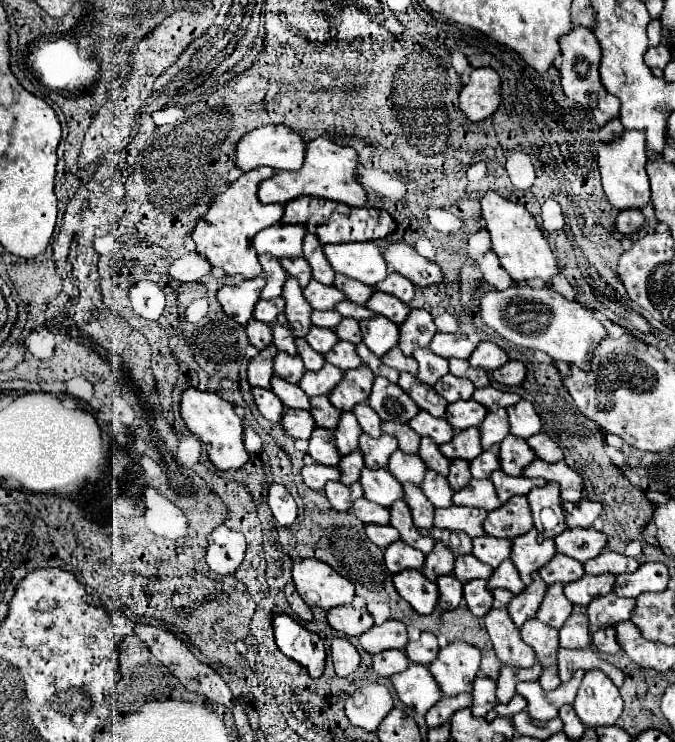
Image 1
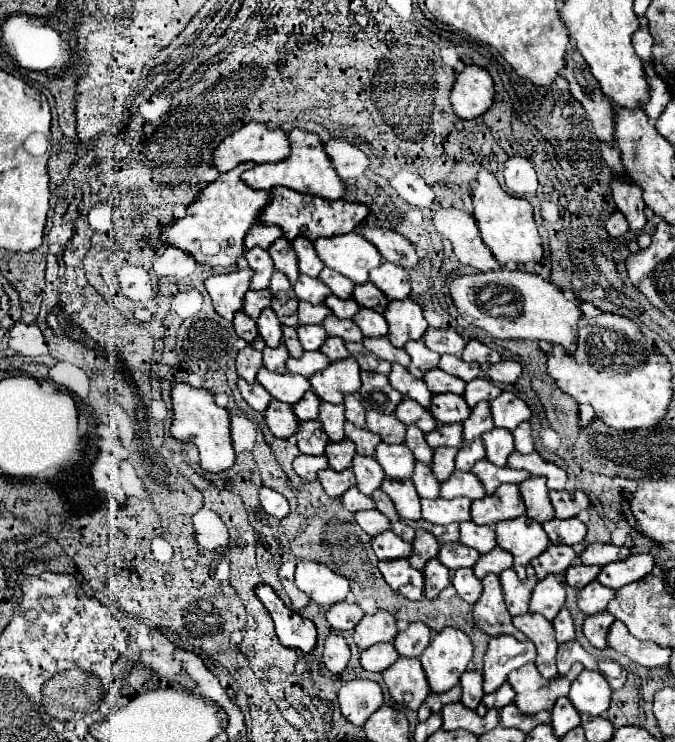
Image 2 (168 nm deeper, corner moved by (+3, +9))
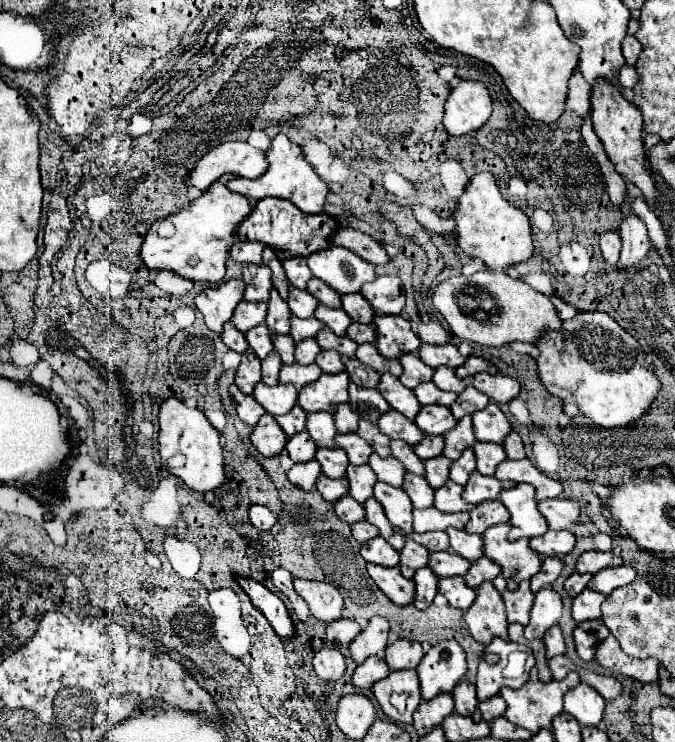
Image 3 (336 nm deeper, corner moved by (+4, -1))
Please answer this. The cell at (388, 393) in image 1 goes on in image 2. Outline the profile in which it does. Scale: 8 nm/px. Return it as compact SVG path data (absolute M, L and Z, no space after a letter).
M361 372L361 402L367 410L375 410L381 414L393 414L397 404L403 400L403 394L391 386L385 374L379 372Z

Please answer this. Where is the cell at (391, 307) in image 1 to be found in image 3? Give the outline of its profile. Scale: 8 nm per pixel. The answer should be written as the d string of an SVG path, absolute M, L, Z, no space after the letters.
M346 294L346 296L342 296L342 310L354 322L370 324L372 318L374 318L374 310L368 306L368 302L364 298L360 298L360 294Z

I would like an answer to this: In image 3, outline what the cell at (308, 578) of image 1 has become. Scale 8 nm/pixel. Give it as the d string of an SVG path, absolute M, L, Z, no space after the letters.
M294 580L294 590L306 600L310 614L316 620L322 620L328 624L340 618L344 600L342 600L342 594L332 584L314 582L314 580Z

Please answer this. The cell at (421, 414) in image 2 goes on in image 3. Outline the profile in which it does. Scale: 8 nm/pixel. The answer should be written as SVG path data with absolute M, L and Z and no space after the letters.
M388 410L386 414L382 414L378 420L378 428L382 434L386 434L390 438L400 438L400 440L408 442L410 446L414 446L416 442L422 440L420 428L412 420L406 420L396 410Z

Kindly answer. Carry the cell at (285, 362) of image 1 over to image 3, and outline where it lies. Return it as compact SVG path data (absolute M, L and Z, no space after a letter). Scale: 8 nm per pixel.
M270 352L268 358L262 360L262 382L268 386L276 386L278 384L278 372L280 372L282 360L276 352Z

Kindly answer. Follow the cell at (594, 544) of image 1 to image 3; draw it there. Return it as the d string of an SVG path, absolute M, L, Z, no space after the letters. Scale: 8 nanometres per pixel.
M548 530L544 536L530 540L530 548L534 552L538 552L540 556L556 556L556 558L564 558L574 548L574 544L576 538L568 530L560 530L560 532Z

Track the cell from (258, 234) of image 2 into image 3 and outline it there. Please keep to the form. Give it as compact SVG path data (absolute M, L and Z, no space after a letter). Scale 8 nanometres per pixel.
M236 242L230 248L230 256L238 264L262 264L262 242Z

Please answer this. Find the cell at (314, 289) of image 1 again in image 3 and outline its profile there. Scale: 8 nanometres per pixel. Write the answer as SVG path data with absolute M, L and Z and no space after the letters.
M290 288L286 302L290 306L290 312L298 318L310 318L314 314L314 308L318 306L318 302L316 302L316 298L312 298L312 294L308 294L306 290L298 290L298 288Z

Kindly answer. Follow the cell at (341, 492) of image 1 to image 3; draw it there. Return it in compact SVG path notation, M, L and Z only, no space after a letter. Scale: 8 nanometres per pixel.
M324 474L318 476L316 488L318 488L318 492L320 492L328 502L336 502L338 498L346 496L348 490L350 490L350 488L348 488L348 478L346 478L346 476L334 480L334 478L328 478L328 476L324 476Z

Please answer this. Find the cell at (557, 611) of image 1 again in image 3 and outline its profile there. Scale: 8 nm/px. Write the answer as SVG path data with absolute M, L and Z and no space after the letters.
M542 588L536 594L536 598L534 598L530 622L524 628L524 636L528 640L542 638L544 632L558 622L560 614L562 614L562 600L560 600L560 596L552 588Z

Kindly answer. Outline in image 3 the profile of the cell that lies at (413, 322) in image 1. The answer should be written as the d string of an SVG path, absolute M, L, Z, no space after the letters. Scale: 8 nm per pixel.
M376 314L376 348L384 358L398 358L404 352L416 352L420 348L418 336L410 330L410 322L402 316Z

